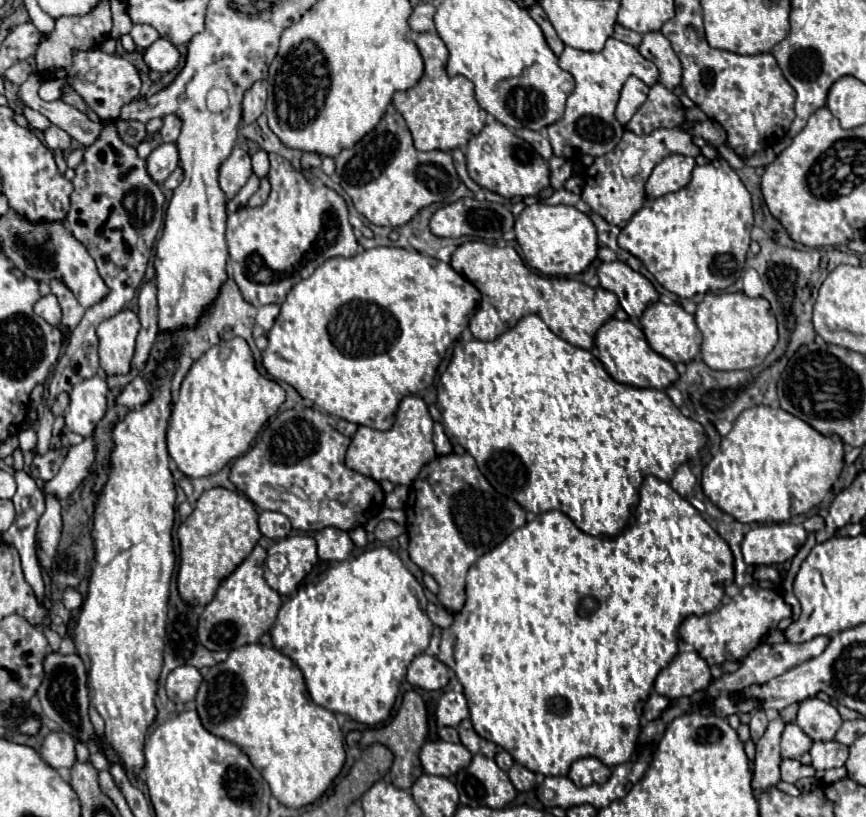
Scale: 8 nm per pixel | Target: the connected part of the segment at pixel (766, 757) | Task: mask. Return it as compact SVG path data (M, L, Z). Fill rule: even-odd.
M780 717L770 721L766 733L756 743L756 757L754 757L754 777L752 789L766 793L768 789L776 787L780 781L780 735L784 731L784 723Z

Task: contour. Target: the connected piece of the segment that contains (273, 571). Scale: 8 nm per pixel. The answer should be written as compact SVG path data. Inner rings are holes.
M290 535L267 550L264 577L280 595L292 595L316 561L316 541L308 535Z

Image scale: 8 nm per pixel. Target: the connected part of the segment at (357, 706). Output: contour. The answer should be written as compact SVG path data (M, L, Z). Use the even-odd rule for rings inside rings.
M374 547L374 549L368 549L368 551L362 551L358 557L350 557L342 563L336 563L332 565L328 571L324 571L314 583L310 585L302 585L278 611L278 619L270 631L272 635L272 645L282 651L284 655L288 655L302 671L304 679L306 679L306 687L308 687L308 693L312 697L314 703L330 709L332 713L344 713L344 715L350 715L352 719L360 721L360 723L366 723L366 725L378 725L382 723L390 711L392 711L392 705L396 701L396 693L398 693L398 687L400 687L400 681L404 679L406 675L406 669L408 669L408 663L412 663L412 659L420 653L426 651L428 643L430 643L430 635L432 635L432 621L430 617L426 615L426 599L422 595L422 585L418 583L418 579L406 569L406 565L402 563L402 559L390 551L388 547Z

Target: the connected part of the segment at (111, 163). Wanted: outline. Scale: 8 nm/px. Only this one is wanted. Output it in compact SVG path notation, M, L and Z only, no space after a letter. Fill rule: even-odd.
M102 121L102 125L100 137L84 149L84 159L74 169L76 177L72 179L74 191L70 195L66 227L76 235L76 239L80 239L80 243L88 247L88 253L96 261L100 277L110 291L102 301L86 309L80 325L72 331L70 343L66 345L64 355L58 359L56 371L52 375L48 403L52 403L58 393L70 393L76 383L100 371L96 327L104 319L110 319L122 311L136 295L148 259L152 257L154 241L164 225L166 197L160 185L150 177L146 161L138 157L136 147L130 147L120 139L113 121Z

